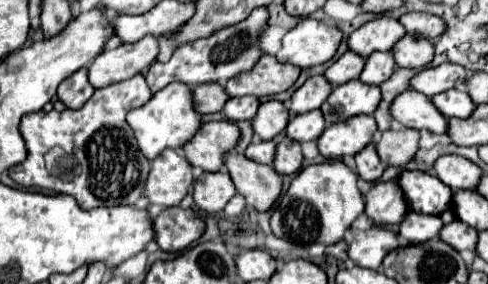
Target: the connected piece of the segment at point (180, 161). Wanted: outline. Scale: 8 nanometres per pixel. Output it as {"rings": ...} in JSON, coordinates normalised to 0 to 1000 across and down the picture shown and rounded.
{"rings":[[[342,525],[314,560],[293,687],[314,722],[359,729],[383,687],[391,644],[395,616],[387,567],[367,532]]]}

